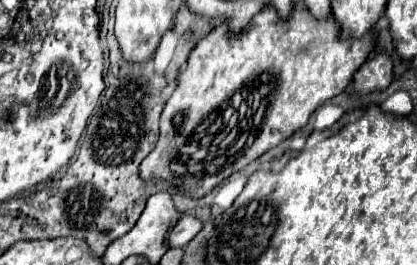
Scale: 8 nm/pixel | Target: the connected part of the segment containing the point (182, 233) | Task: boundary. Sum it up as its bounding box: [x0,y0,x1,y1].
[168,214,202,248]

